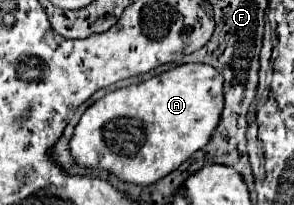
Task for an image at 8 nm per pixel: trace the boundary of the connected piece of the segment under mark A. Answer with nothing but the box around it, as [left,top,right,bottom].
[71,63,223,185]

